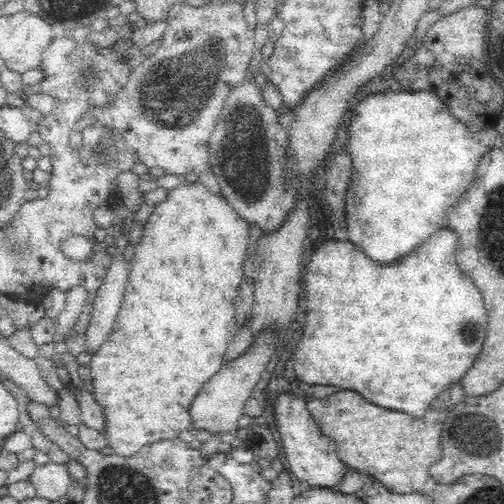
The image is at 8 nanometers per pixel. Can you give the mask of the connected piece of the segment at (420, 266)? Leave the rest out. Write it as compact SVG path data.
M448 228L435 230L412 254L408 254L408 258L404 258L400 264L392 264L392 266L376 266L374 262L368 262L368 258L364 258L364 254L360 254L354 246L350 246L348 241L330 240L322 243L322 246L313 252L309 259L310 262L305 268L306 287L302 293L306 298L306 306L308 306L306 308L308 320L306 320L304 336L300 338L302 342L298 344L298 350L294 354L296 377L309 385L328 386L328 384L332 384L337 389L356 390L368 401L376 403L378 406L400 410L412 418L420 418L428 405L437 397L438 392L442 392L446 386L458 382L474 366L478 354L482 352L484 340L486 340L488 314L486 314L480 290L474 286L472 278L460 270L458 261L454 258L458 242L458 233L454 230L448 230Z

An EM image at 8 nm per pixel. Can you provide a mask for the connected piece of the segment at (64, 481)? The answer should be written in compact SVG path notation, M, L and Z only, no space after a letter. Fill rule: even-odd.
M51 460L43 465L36 465L28 479L34 485L38 497L51 501L62 498L71 484L65 466Z

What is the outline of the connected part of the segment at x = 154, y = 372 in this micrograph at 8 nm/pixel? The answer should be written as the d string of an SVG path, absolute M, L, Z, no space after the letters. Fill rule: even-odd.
M200 180L184 181L176 188L166 191L165 197L154 207L151 215L138 226L142 230L142 238L140 238L140 242L129 247L131 262L128 263L128 278L112 332L102 344L100 352L91 359L89 364L91 366L92 384L95 388L94 398L104 409L106 421L108 421L104 436L115 454L124 458L136 454L136 451L144 445L158 442L163 438L178 437L182 430L189 429L187 413L189 404L198 394L198 390L221 369L226 349L236 334L234 314L239 298L239 289L246 280L242 268L243 262L248 258L246 252L248 252L248 244L250 244L250 225L237 215L237 212L224 197L208 191Z

